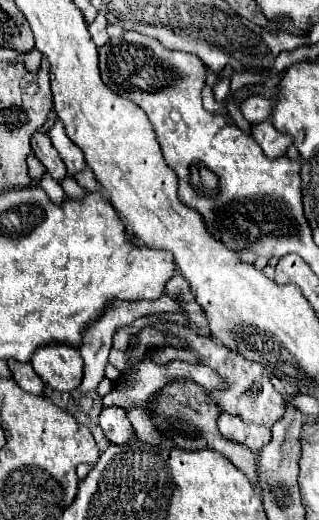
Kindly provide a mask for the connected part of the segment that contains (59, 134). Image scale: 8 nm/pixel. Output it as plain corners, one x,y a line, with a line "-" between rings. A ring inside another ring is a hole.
56,120
56,124
52,126
50,130
50,138
52,138
52,144
54,148
60,152
66,168
68,168
68,176
74,176
76,172
84,170
86,168
86,162
84,162
84,154
82,150
66,136
66,130
64,130
64,124
60,120

